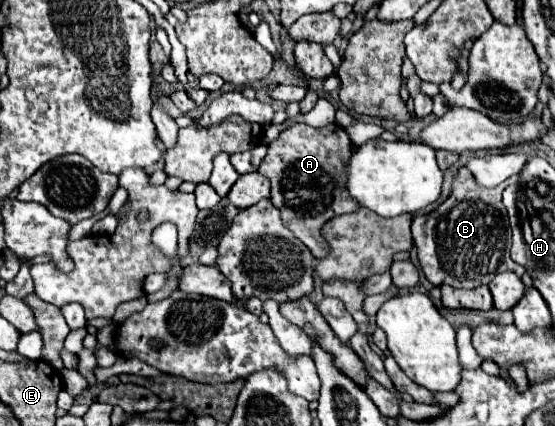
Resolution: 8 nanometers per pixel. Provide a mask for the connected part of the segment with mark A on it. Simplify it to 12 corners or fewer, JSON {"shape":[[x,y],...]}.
{"shape":[[293,123],[259,173],[285,227],[315,259],[321,227],[359,211],[347,193],[351,139]]}

